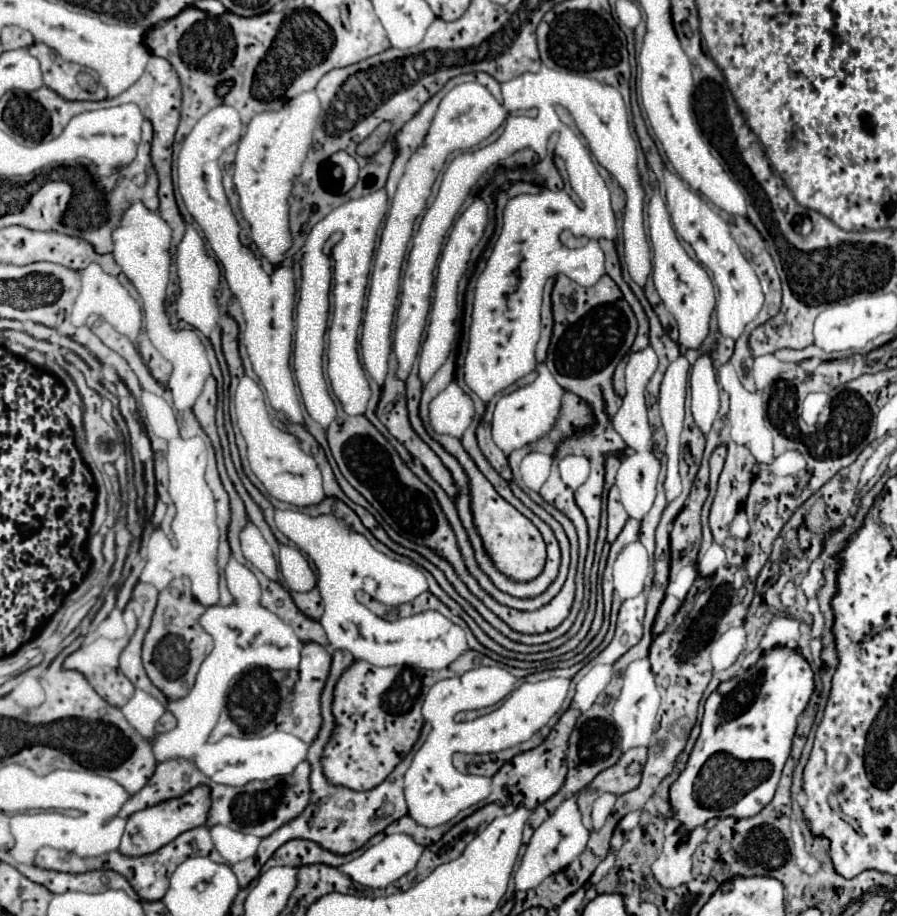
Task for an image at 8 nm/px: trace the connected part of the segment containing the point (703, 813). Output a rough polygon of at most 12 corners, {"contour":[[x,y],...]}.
{"contour":[[772,648],[706,700],[682,838],[774,796],[814,680]]}

